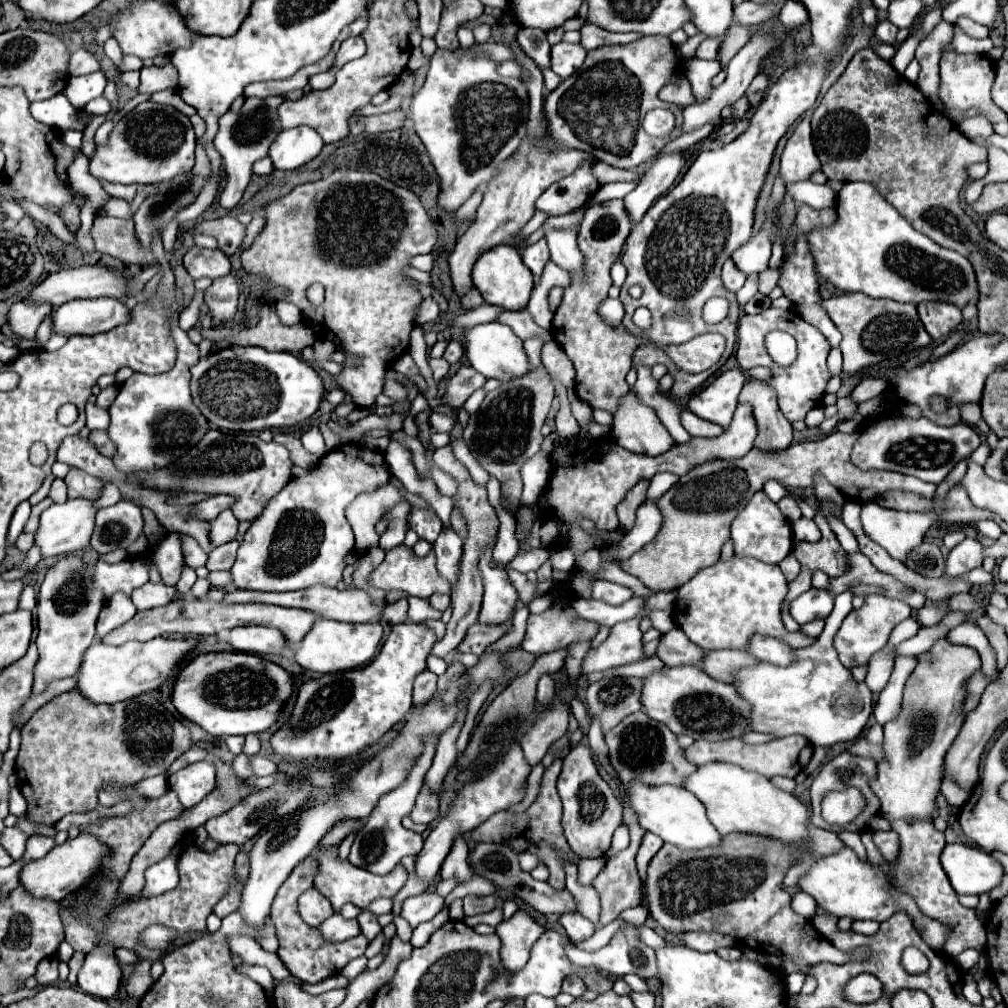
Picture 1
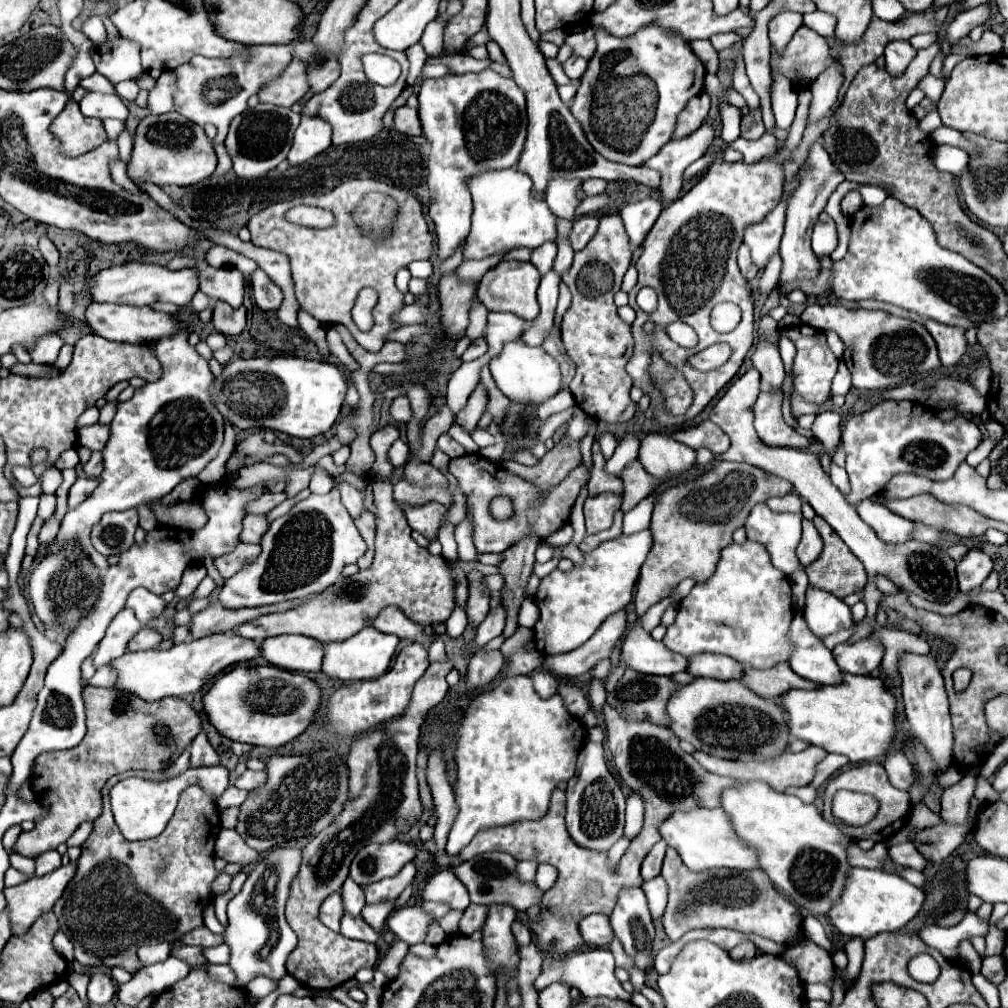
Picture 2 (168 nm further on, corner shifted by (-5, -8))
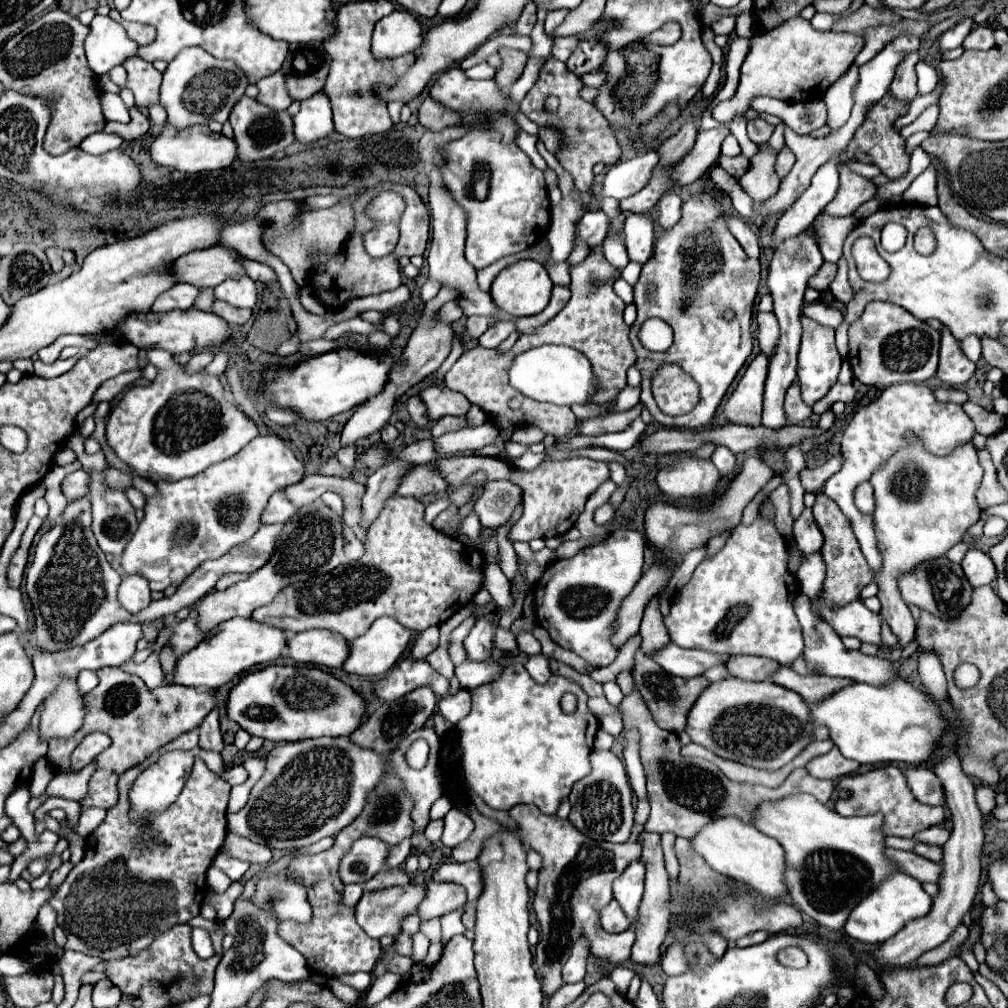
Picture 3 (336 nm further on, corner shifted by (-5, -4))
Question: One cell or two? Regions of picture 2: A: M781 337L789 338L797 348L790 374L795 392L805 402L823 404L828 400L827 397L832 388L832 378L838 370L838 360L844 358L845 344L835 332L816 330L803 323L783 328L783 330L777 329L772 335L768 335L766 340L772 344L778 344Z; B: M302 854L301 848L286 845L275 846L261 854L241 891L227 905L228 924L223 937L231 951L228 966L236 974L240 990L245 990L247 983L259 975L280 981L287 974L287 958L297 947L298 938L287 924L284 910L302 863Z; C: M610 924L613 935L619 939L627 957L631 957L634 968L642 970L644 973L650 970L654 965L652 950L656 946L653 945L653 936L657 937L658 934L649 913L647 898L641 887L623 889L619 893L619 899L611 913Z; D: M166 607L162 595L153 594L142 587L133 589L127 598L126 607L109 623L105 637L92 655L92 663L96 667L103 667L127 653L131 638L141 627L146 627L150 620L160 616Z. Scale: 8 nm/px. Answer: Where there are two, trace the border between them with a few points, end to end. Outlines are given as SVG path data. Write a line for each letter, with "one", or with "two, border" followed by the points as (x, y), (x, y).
A: two, border (824, 331), (823, 335), (826, 344), (838, 359)
B: one
C: one
D: two, border (126, 607), (129, 607), (134, 612), (135, 618), (142, 626)

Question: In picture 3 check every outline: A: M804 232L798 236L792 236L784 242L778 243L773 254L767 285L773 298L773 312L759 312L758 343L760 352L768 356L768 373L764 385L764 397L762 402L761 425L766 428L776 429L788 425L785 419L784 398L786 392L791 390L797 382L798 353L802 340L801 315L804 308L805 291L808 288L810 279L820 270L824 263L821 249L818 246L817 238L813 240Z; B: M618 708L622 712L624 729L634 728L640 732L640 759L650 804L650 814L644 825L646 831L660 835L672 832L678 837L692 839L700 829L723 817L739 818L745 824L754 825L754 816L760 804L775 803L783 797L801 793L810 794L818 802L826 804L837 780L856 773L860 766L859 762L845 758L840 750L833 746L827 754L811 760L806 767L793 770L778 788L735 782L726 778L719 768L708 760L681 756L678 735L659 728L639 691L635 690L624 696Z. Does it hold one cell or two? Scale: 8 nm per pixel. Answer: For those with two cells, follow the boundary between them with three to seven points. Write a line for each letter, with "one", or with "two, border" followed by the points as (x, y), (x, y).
A: two, border (774, 312), (779, 333), (773, 353), (768, 357)
B: two, border (806, 767), (815, 777), (827, 778), (835, 782)

